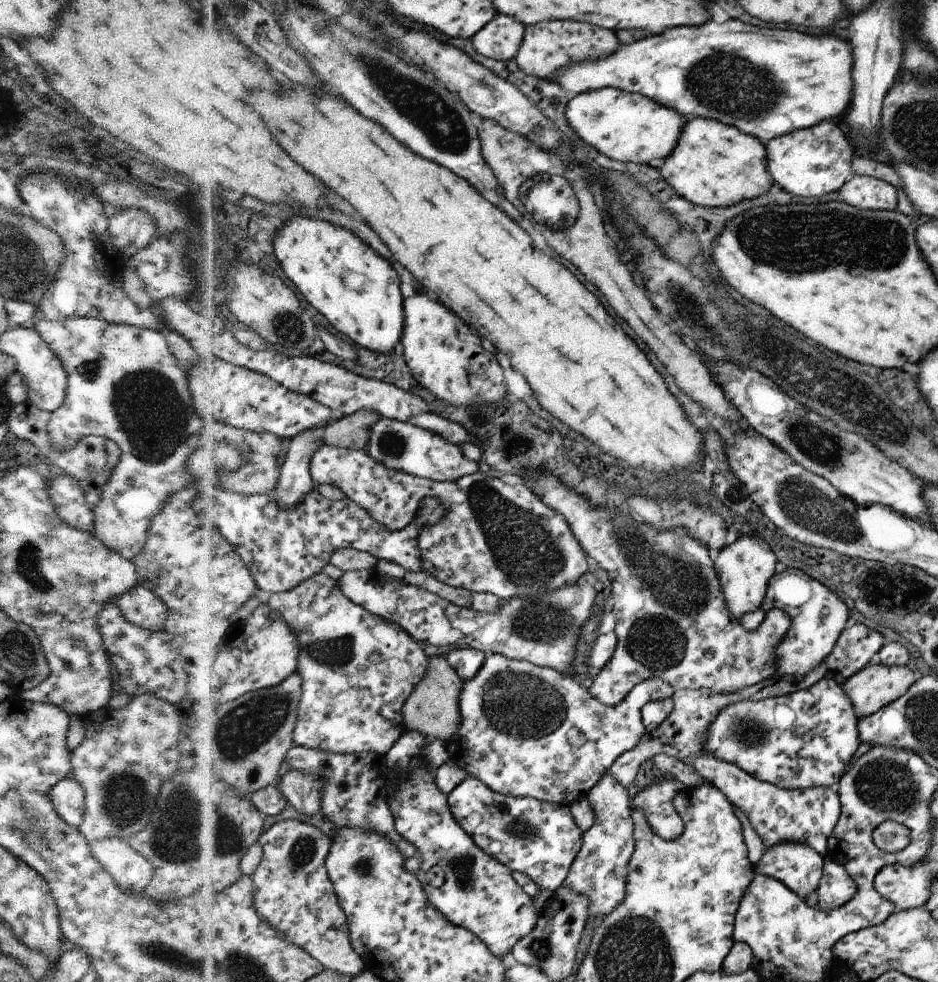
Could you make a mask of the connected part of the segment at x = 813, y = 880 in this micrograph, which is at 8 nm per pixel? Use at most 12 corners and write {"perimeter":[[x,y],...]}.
{"perimeter":[[810,845],[765,849],[754,870],[803,900],[819,888],[822,855]]}

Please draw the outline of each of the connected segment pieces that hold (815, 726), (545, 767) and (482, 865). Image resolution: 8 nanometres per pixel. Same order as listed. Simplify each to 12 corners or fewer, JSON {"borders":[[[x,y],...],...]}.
{"borders":[[[834,679],[743,700],[702,752],[783,789],[835,787],[860,746]],[[492,653],[452,762],[503,795],[586,799],[647,734],[654,677],[609,707]],[[432,741],[386,755],[432,904],[503,958],[539,912],[455,819]]]}

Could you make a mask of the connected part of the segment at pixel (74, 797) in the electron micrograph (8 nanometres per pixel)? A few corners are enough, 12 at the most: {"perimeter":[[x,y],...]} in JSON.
{"perimeter":[[73,776],[52,787],[49,797],[64,822],[82,824],[85,790]]}

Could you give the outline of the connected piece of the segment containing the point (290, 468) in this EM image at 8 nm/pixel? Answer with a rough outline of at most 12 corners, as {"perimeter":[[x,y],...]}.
{"perimeter":[[316,429],[288,443],[274,496],[286,510],[315,490],[312,463],[326,444]]}

